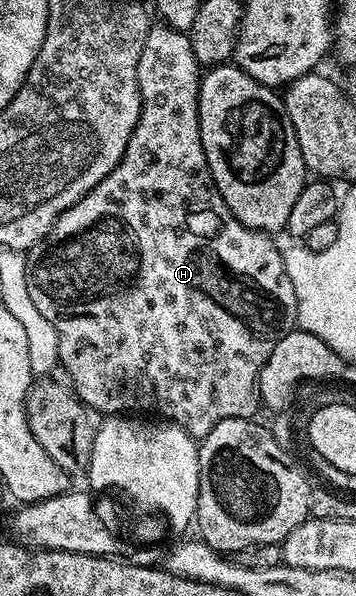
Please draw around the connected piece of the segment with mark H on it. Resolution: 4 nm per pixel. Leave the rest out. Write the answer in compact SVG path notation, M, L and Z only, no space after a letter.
M164 24L150 25L148 32L143 40L143 48L139 52L139 64L137 65L137 85L141 92L141 115L135 124L135 128L131 132L131 138L127 140L127 148L123 152L123 156L119 160L119 164L115 164L115 168L107 176L103 176L103 180L99 180L99 184L95 184L95 188L91 188L91 192L87 192L82 196L76 204L71 208L67 208L55 220L55 224L47 232L47 236L43 240L39 240L25 254L25 275L27 276L27 292L31 292L31 300L35 303L35 308L39 308L39 312L43 312L43 317L49 321L51 328L55 328L57 333L57 343L59 344L59 352L57 360L60 369L65 369L65 374L70 378L72 389L78 398L85 403L90 411L98 410L101 416L125 416L130 412L136 412L141 416L150 416L149 414L158 414L158 419L164 420L166 423L173 422L176 426L181 427L184 433L188 434L190 439L200 440L211 432L211 428L215 428L215 424L219 424L228 418L248 418L252 419L256 410L259 410L259 395L257 385L261 376L263 364L267 364L267 356L271 356L271 352L275 352L275 344L279 344L279 340L283 340L283 336L287 336L297 326L297 301L295 300L295 288L291 288L291 276L287 276L287 268L285 267L285 259L282 251L277 251L277 246L273 243L274 239L266 234L263 230L252 230L243 225L237 217L227 208L227 204L222 200L221 193L217 187L213 185L213 177L209 175L209 165L207 164L207 156L203 152L203 144L201 143L201 133L199 132L199 112L197 111L197 87L199 85L199 63L191 52L189 37L186 33L179 30L173 30Z

